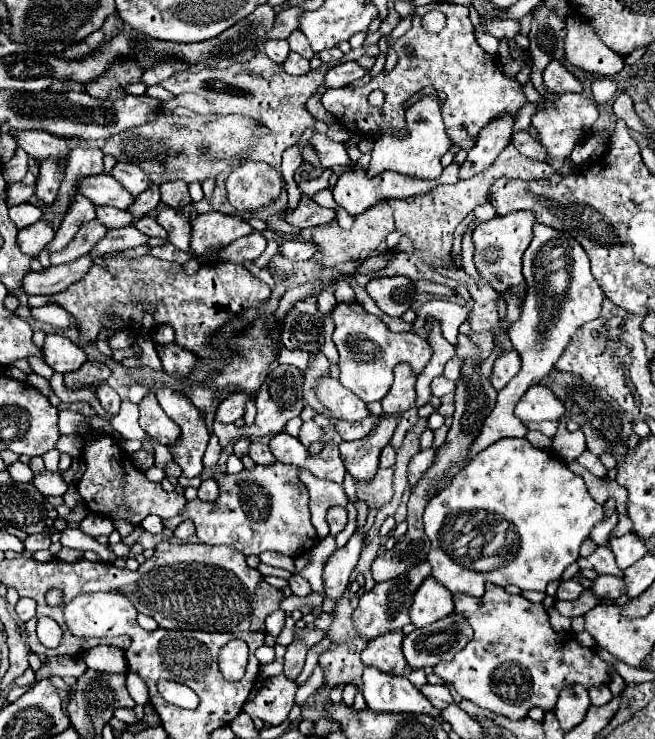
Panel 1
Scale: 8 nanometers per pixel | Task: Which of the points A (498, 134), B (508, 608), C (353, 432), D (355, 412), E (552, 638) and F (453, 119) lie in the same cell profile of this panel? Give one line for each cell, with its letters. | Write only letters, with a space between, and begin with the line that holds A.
A
B E
C
D
F

